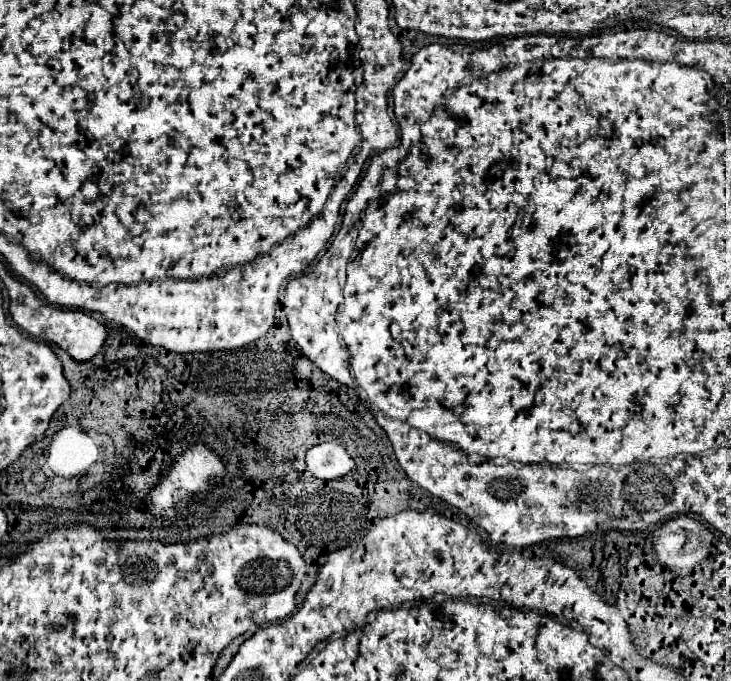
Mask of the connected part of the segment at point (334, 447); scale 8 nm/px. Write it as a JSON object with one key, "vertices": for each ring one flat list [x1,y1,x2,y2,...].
{"vertices":[[338,442,316,444,306,452,308,470,320,480,334,480,346,476,354,468,354,460]]}

